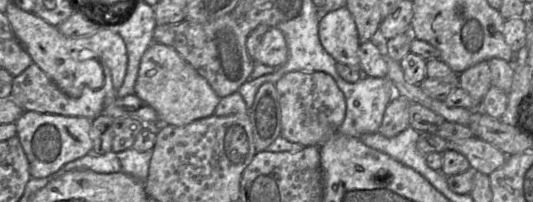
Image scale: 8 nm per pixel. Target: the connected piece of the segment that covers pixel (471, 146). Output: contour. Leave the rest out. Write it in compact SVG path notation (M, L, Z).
M475 136L463 140L448 141L448 149L464 155L471 168L488 176L501 167L508 157L501 150Z

